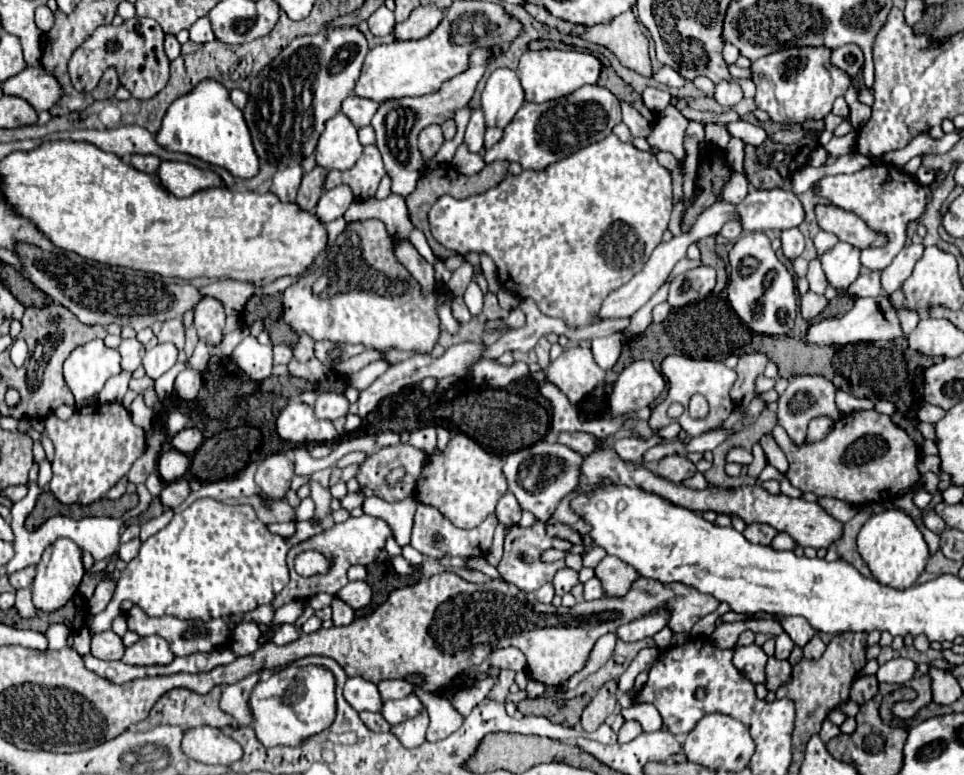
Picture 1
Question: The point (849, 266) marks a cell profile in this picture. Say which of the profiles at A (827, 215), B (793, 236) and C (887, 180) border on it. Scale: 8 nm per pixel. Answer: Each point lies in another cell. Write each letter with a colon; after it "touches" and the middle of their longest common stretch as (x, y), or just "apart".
A: touches (851, 243)
B: apart
C: touches (860, 260)

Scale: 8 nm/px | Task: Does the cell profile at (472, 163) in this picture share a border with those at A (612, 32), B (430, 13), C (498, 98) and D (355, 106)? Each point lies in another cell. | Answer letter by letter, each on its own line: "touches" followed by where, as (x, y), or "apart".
A: apart
B: apart
C: apart
D: apart

